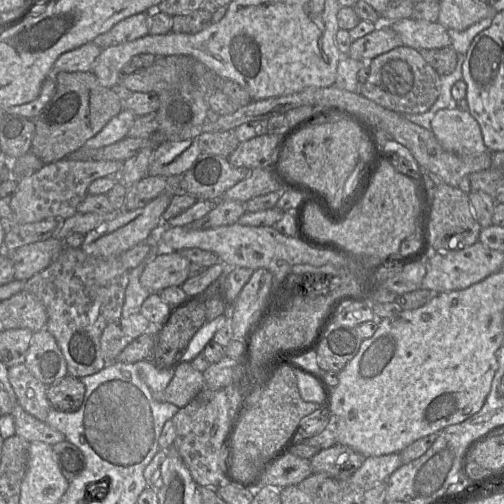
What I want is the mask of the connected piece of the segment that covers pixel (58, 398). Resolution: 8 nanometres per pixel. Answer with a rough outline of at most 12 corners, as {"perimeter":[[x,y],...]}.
{"perimeter":[[67,374],[47,388],[57,411],[74,412],[85,386]]}

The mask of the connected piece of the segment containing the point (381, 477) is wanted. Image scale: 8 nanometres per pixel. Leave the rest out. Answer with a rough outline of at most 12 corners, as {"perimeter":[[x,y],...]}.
{"perimeter":[[400,453],[366,457],[350,478],[367,491],[401,465]]}

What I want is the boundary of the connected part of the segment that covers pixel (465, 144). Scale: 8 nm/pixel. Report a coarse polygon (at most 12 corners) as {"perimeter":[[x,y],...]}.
{"perimeter":[[445,108],[431,121],[448,152],[487,151],[469,111]]}

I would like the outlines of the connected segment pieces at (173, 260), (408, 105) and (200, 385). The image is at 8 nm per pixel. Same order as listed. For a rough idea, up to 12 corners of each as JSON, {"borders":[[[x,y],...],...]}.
{"borders":[[[163,249],[145,266],[140,283],[150,293],[180,286],[190,261]],[[402,45],[368,61],[359,92],[400,114],[428,111],[441,75]],[[181,362],[162,401],[183,408],[204,389],[203,373]]]}

